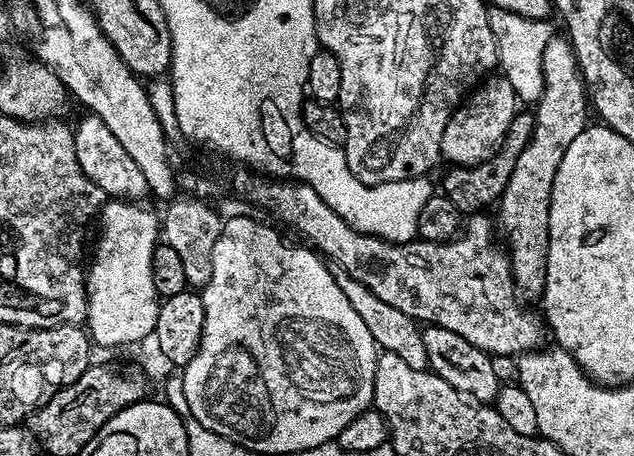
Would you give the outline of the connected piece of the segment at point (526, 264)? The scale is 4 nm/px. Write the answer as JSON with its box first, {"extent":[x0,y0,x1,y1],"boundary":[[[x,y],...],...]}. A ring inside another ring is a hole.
{"extent":[497,37,589,300],"boundary":[[[552,37],[545,45],[545,53],[541,57],[543,70],[543,91],[533,107],[535,124],[521,153],[517,157],[517,165],[513,165],[513,173],[509,173],[509,185],[505,185],[503,196],[499,198],[497,210],[497,231],[505,244],[507,258],[511,261],[511,273],[515,276],[515,289],[524,300],[542,300],[545,289],[545,273],[549,257],[549,205],[553,193],[553,177],[557,177],[557,169],[561,165],[561,157],[569,150],[569,145],[577,137],[577,133],[589,126],[589,95],[586,91],[579,65],[575,60],[575,51],[571,42],[565,37]]]}

